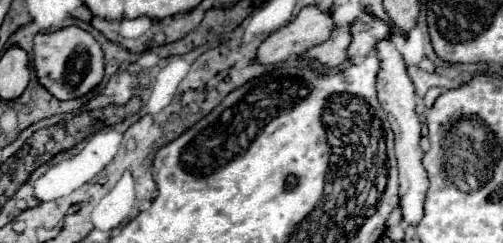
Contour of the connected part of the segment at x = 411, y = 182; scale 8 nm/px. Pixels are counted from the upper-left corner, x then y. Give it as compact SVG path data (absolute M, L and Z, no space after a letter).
M384 38L376 44L376 52L380 58L380 72L376 78L376 90L378 90L378 100L390 120L392 132L394 132L394 148L396 148L396 158L398 158L398 170L400 170L400 206L404 214L404 222L408 224L418 224L422 214L424 214L424 198L428 190L428 176L422 166L422 152L420 152L420 122L418 114L414 112L416 108L416 96L414 96L414 84L406 74L406 64L402 60L402 54L396 50L392 40Z

